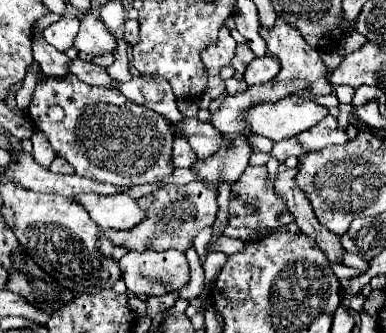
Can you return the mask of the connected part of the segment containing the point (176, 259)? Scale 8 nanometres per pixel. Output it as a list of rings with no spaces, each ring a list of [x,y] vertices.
[[[143,250],[143,252],[128,252],[122,259],[122,278],[131,294],[139,296],[163,296],[169,292],[179,292],[189,284],[189,266],[187,258],[179,250]]]

